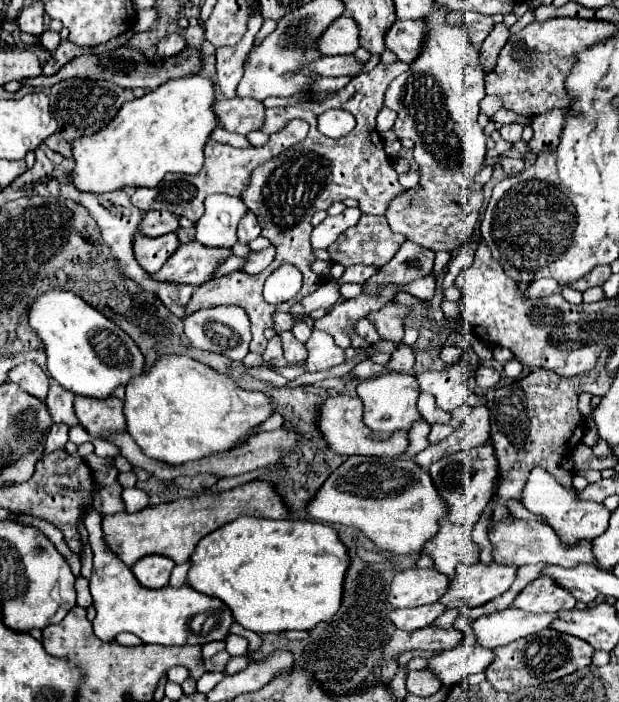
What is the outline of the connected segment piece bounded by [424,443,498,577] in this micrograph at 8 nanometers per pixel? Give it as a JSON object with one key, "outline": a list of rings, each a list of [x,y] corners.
{"outline":[[[484,443],[470,451],[460,451],[460,453],[448,455],[430,465],[430,475],[432,475],[432,481],[438,489],[438,493],[442,495],[442,499],[450,505],[450,513],[446,519],[440,521],[438,535],[424,545],[424,553],[432,555],[434,567],[440,573],[452,577],[456,571],[456,565],[478,563],[480,547],[474,545],[474,541],[470,539],[470,533],[472,533],[476,521],[480,519],[484,507],[488,505],[488,501],[494,495],[494,487],[496,487],[496,479],[498,479],[498,463],[494,457],[494,447],[492,447],[492,443]]]}

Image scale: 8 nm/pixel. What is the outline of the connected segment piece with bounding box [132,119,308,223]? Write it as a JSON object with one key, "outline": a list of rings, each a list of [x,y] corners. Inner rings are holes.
{"outline":[[[292,119],[282,131],[270,135],[268,143],[262,147],[250,147],[250,149],[234,149],[232,145],[226,143],[216,143],[216,141],[208,141],[204,147],[204,167],[200,169],[200,173],[196,175],[166,175],[166,179],[160,181],[160,187],[138,187],[136,193],[132,195],[132,203],[140,209],[140,211],[154,211],[154,209],[162,209],[162,211],[170,211],[174,215],[180,217],[188,217],[192,223],[196,223],[202,213],[204,213],[204,199],[212,193],[228,193],[228,195],[236,195],[240,197],[244,193],[244,187],[248,185],[248,179],[252,175],[252,171],[276,157],[278,153],[282,153],[284,149],[292,147],[294,143],[302,141],[308,133],[308,123],[302,119]]]}

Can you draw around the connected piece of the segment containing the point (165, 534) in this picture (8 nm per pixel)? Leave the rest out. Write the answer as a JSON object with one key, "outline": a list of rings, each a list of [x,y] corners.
{"outline":[[[252,481],[220,495],[196,495],[164,505],[152,505],[138,513],[108,515],[102,519],[102,529],[110,549],[128,567],[132,567],[140,557],[152,553],[166,555],[178,565],[190,559],[192,551],[204,535],[216,531],[220,525],[226,525],[240,515],[264,515],[268,519],[286,519],[288,507],[284,507],[284,499],[280,499],[280,495],[272,491],[272,483]]]}

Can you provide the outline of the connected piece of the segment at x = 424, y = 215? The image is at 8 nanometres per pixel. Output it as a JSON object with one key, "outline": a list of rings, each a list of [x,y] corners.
{"outline":[[[434,5],[432,13],[426,17],[430,33],[420,57],[414,63],[410,63],[410,69],[406,73],[402,73],[390,83],[384,95],[384,107],[398,113],[398,119],[392,127],[394,135],[398,139],[414,141],[414,161],[420,165],[420,183],[414,189],[404,191],[390,203],[386,219],[392,231],[406,235],[416,245],[432,249],[434,253],[452,253],[460,247],[462,241],[470,241],[484,201],[482,185],[476,183],[474,177],[482,171],[486,155],[486,135],[476,121],[480,113],[478,103],[486,97],[482,67],[478,63],[478,49],[470,43],[464,25],[448,27],[444,23],[444,17],[446,9]]]}

